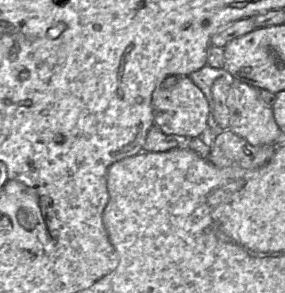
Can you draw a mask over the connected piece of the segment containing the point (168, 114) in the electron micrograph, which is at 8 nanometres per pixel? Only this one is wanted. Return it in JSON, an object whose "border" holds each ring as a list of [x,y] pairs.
{"border":[[[181,76],[171,88],[159,85],[152,95],[154,125],[169,135],[198,137],[211,122],[210,105],[204,93],[188,76]]]}

